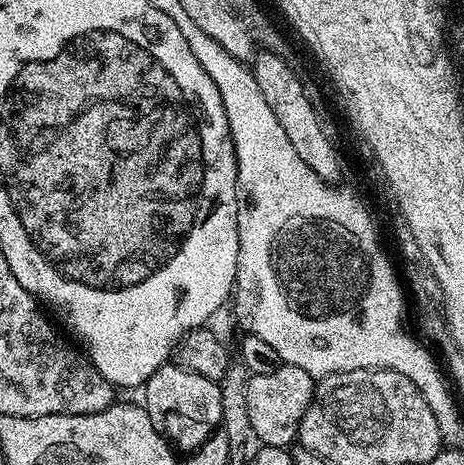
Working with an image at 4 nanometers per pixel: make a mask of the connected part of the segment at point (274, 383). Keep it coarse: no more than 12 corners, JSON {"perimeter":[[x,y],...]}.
{"perimeter":[[279,364],[247,384],[263,446],[294,445],[313,375]]}

